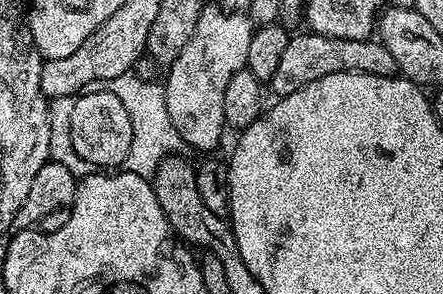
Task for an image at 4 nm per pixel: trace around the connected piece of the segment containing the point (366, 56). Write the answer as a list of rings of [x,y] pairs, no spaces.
[[[310,30],[292,35],[285,51],[269,82],[269,88],[275,91],[276,97],[293,94],[293,90],[301,90],[301,86],[309,86],[309,82],[317,82],[317,78],[325,78],[325,74],[377,74],[378,76],[394,76],[399,72],[397,62],[393,62],[393,54],[385,50],[378,39],[354,40],[353,38],[329,38]]]

